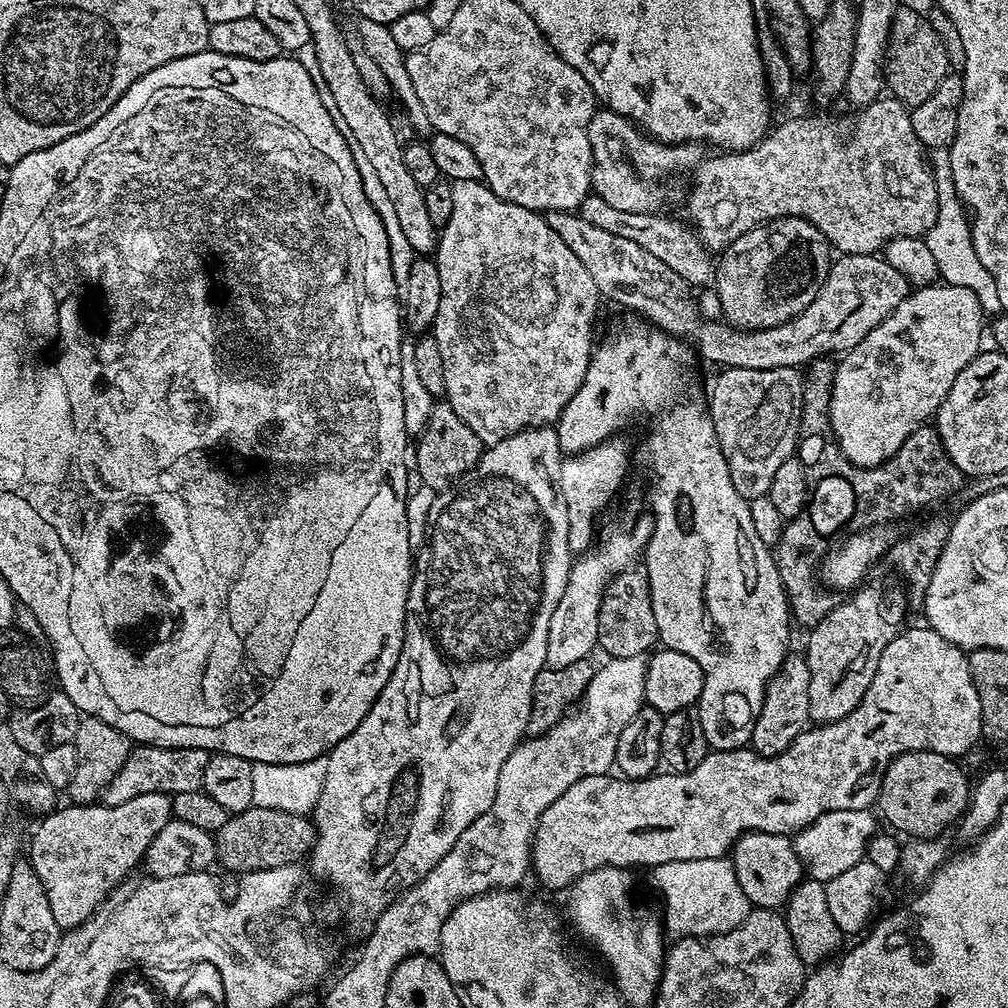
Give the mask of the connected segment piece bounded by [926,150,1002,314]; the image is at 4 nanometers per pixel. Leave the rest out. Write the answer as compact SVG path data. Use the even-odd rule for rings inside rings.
M933 151L930 156L930 163L932 173L936 176L940 205L938 206L936 224L926 233L926 239L940 267L943 283L962 286L966 290L970 290L978 298L978 302L985 313L999 313L1002 306L998 299L998 286L994 286L994 278L990 278L990 270L986 270L982 266L982 262L978 262L978 254L974 252L972 226L968 223L968 213L965 212L964 205L961 204L959 196L956 195L952 171L948 165L947 151Z

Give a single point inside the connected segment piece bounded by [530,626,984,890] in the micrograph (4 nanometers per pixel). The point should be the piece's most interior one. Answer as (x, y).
(923, 699)

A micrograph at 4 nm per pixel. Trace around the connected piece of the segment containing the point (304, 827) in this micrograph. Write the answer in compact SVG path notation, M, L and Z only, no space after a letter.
M251 807L244 812L229 815L226 826L222 826L222 830L215 833L215 838L219 867L224 867L228 872L243 874L299 865L299 860L309 855L314 829L307 815Z

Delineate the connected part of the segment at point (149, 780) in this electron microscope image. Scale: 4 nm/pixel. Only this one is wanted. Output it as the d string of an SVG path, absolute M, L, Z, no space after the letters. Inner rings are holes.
M153 744L133 747L126 762L122 762L122 770L110 778L102 803L106 806L122 806L122 802L130 802L130 798L138 798L138 794L166 792L177 796L199 792L204 787L204 771L209 755L204 748L163 748Z

